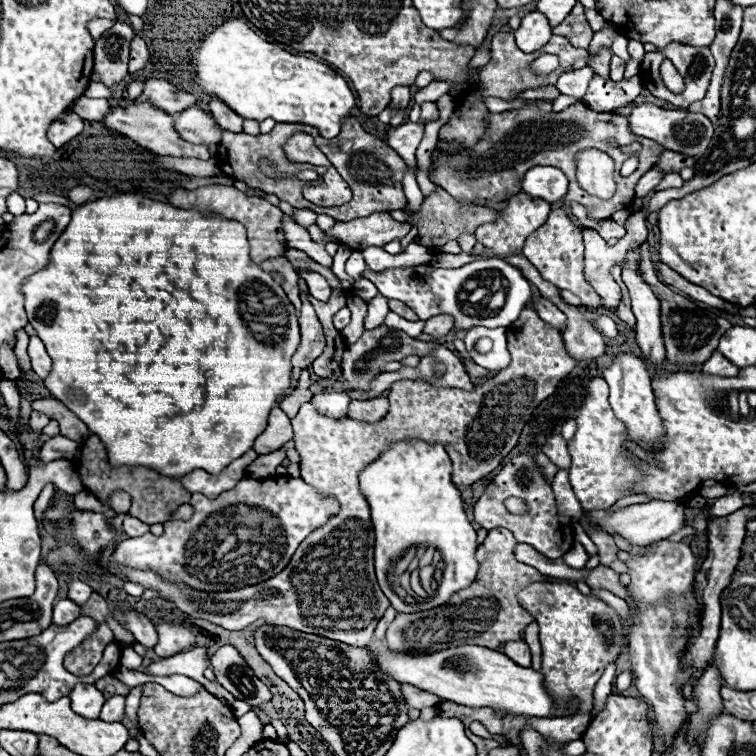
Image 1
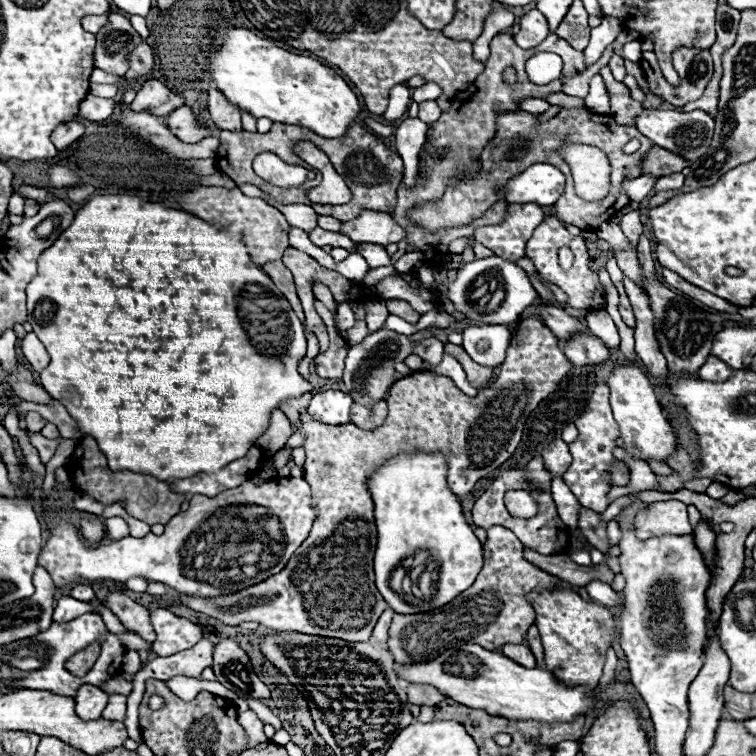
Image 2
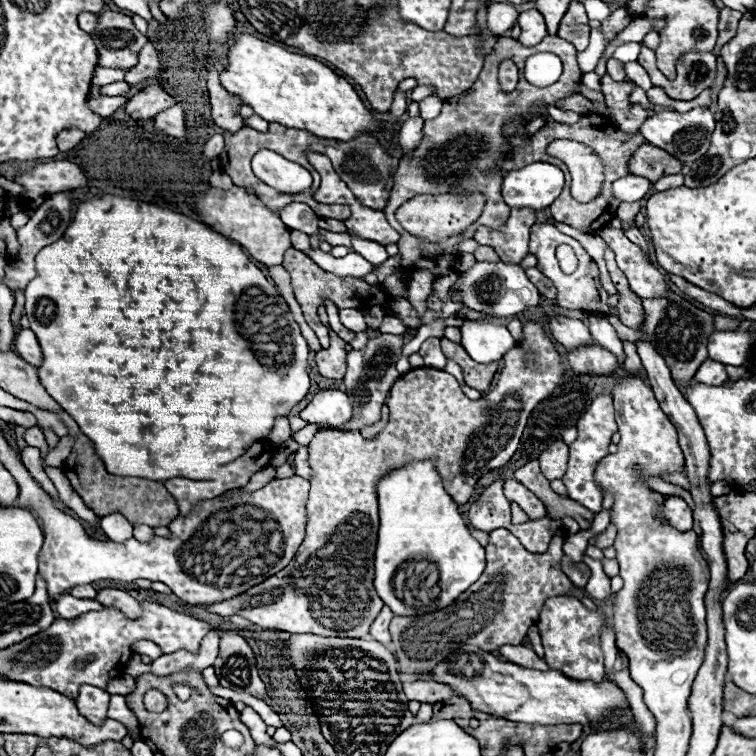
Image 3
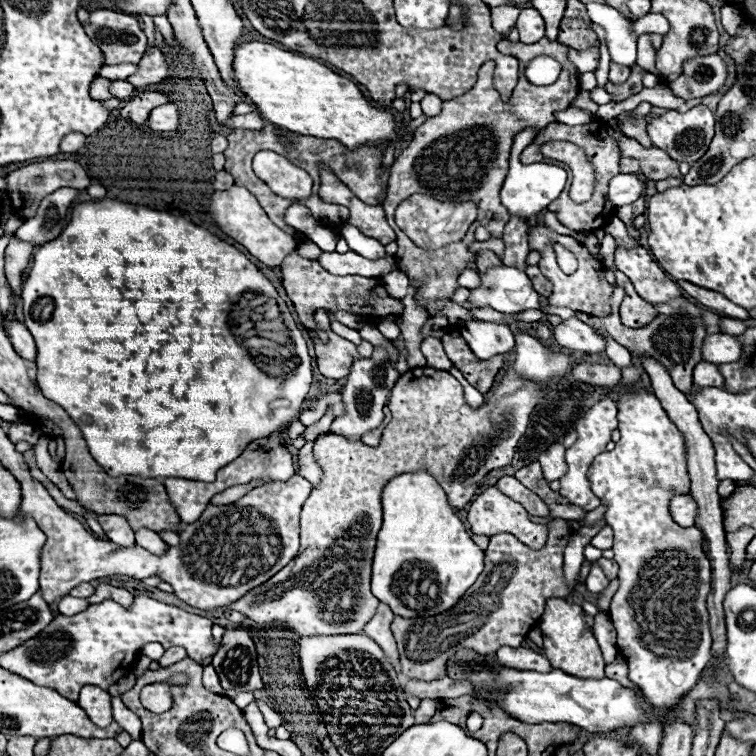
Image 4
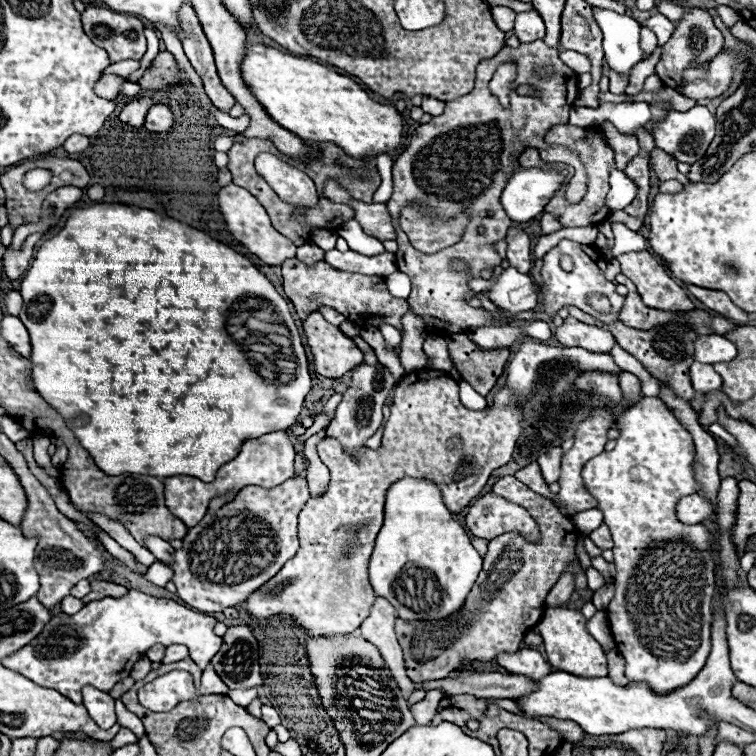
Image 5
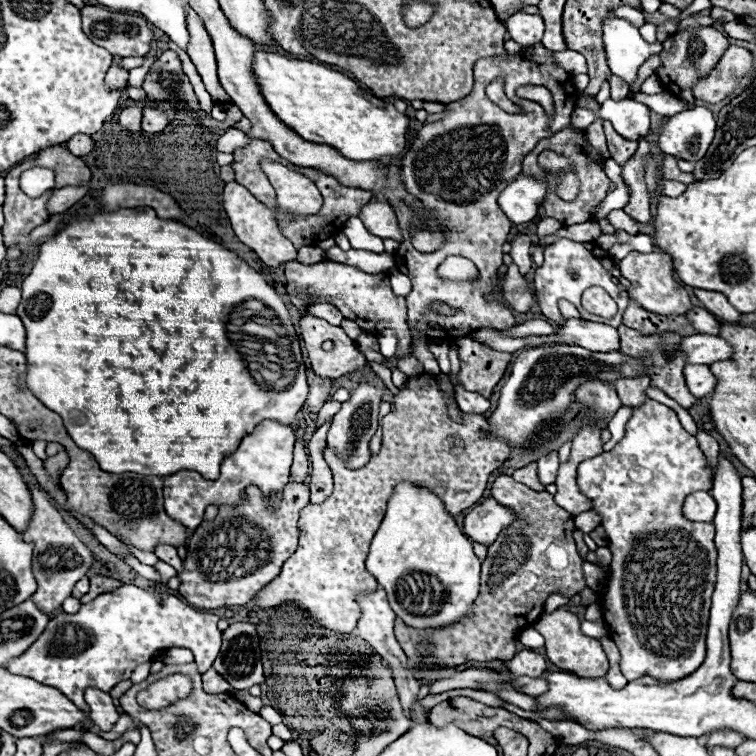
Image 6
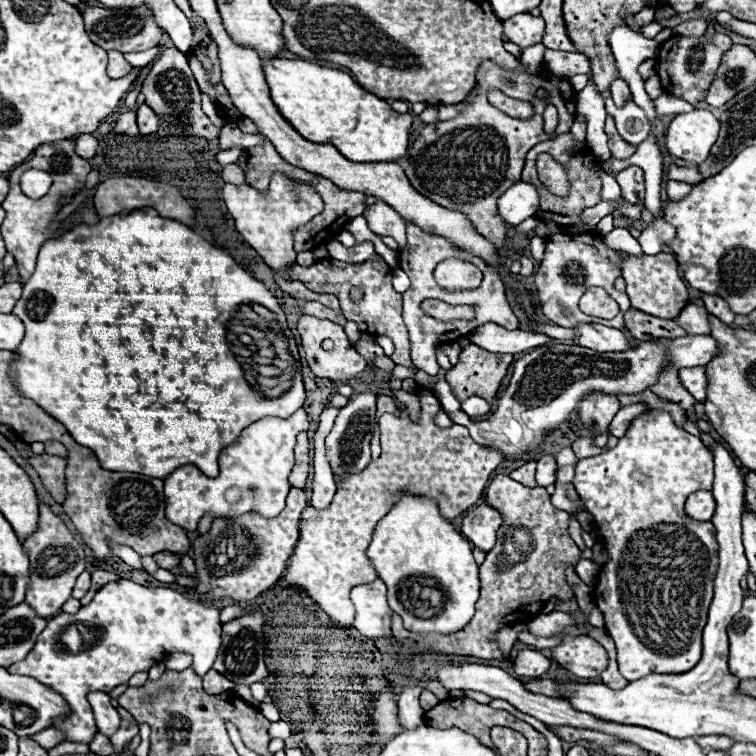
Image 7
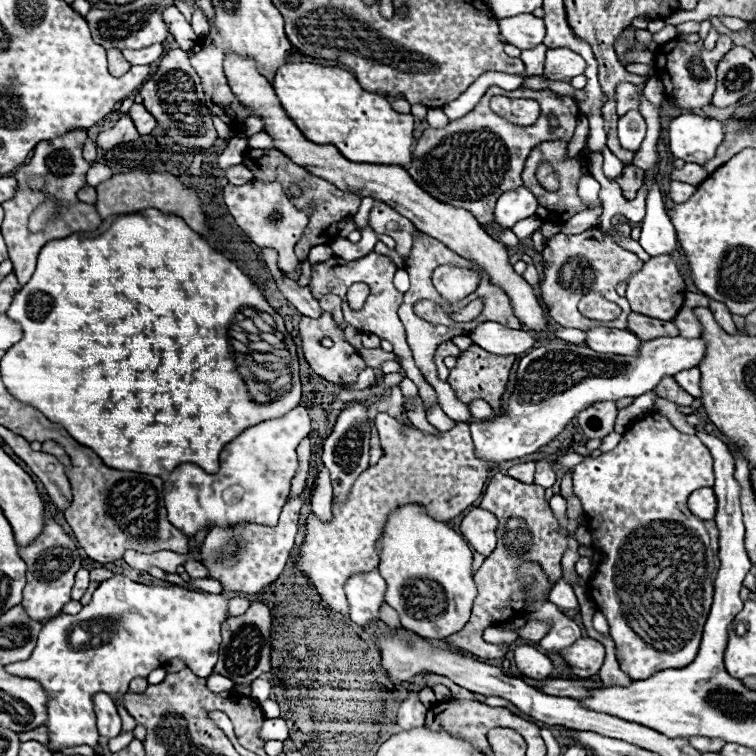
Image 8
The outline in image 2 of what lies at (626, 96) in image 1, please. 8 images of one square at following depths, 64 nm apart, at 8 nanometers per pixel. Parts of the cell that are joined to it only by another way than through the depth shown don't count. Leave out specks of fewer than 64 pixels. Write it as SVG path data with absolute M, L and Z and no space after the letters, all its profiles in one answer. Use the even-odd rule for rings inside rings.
M594 74L590 78L590 94L584 98L586 100L586 108L596 112L596 114L608 114L610 110L610 96L604 88L604 82L602 82L602 76L600 74Z

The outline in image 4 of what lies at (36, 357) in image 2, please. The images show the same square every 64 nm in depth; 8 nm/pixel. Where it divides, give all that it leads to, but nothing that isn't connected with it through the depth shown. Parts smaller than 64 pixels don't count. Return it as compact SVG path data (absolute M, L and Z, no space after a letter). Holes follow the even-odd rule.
M8 320L6 322L6 334L14 346L14 350L26 358L26 360L36 360L36 344L34 344L34 338L32 334L28 332L28 328L18 322L18 320Z

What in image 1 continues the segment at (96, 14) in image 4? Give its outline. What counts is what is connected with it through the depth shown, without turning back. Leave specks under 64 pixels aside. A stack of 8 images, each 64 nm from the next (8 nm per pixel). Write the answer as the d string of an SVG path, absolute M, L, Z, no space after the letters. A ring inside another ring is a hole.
M114 20L114 26L96 40L94 72L100 74L106 86L114 86L128 76L128 54L134 36L136 32L126 22Z

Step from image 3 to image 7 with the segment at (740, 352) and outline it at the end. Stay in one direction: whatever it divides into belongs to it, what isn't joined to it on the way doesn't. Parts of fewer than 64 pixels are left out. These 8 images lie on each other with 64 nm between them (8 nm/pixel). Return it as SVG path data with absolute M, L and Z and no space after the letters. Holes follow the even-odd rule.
M682 336L662 342L640 342L634 350L604 354L576 344L540 346L514 362L514 374L508 388L500 396L498 410L482 422L471 422L470 417L461 411L461 404L445 377L435 384L434 390L452 422L466 426L474 442L482 444L484 448L500 450L504 458L516 458L538 448L538 444L542 444L548 434L558 430L558 426L570 418L586 394L640 394L656 384L658 374L666 366L676 370L704 366L710 362L710 358L716 356L716 352L718 344L710 336Z

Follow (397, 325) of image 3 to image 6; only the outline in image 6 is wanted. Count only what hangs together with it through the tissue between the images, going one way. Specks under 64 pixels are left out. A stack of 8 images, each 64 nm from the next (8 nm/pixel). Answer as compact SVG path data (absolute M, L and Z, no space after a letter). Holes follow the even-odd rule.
M384 330L384 332L380 334L378 342L380 342L380 352L382 352L386 358L392 358L394 352L396 352L396 344L398 344L396 336L394 336L390 330Z

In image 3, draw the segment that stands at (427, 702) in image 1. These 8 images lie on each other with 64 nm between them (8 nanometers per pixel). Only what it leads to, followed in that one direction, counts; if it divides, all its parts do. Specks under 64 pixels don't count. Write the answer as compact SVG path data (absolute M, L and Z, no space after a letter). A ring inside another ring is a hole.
M414 680L414 682L408 682L404 690L406 690L408 700L418 700L418 702L428 702L428 704L442 702L456 694L454 688L434 682L434 680Z

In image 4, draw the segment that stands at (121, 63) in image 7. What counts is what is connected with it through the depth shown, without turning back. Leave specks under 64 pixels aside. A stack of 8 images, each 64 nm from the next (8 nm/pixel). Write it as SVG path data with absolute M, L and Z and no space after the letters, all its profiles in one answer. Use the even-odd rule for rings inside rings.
M96 78L92 82L92 88L90 88L90 96L94 100L110 100L112 94L110 94L110 86L112 86L114 80L102 80L102 78Z

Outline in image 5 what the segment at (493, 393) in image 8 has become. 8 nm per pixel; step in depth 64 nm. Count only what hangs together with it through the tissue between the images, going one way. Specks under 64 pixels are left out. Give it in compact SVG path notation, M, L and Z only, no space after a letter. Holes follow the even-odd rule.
M466 334L448 336L448 350L462 374L462 380L482 396L496 386L496 380L510 358L510 350L480 350Z

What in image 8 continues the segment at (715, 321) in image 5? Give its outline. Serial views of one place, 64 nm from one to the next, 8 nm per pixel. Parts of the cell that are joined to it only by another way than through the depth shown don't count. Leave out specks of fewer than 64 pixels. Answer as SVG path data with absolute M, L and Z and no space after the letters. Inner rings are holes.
M682 308L673 320L674 324L680 330L682 338L700 338L702 334L702 326L698 322L698 318L694 316L694 312L690 308Z

